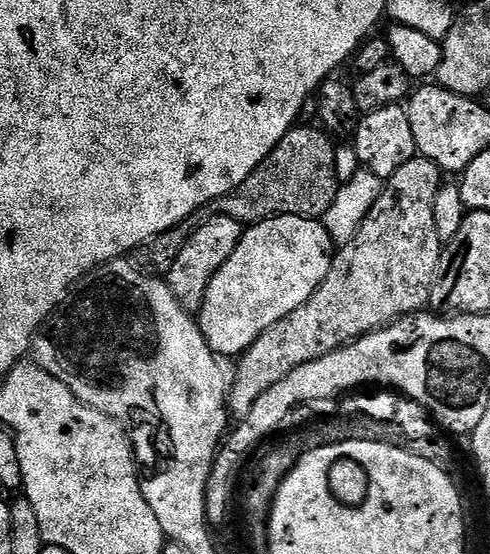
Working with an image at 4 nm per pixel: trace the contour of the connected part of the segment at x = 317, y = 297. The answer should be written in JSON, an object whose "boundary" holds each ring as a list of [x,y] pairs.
{"boundary":[[[418,156],[403,164],[403,168],[399,168],[394,174],[388,175],[377,205],[371,208],[352,240],[344,243],[334,253],[333,267],[329,269],[323,284],[311,296],[311,300],[295,308],[291,316],[271,324],[271,328],[267,328],[267,332],[263,332],[263,336],[259,336],[259,340],[255,340],[255,344],[251,344],[251,348],[240,355],[233,375],[233,390],[229,393],[229,409],[238,419],[245,418],[247,412],[251,412],[255,400],[259,400],[259,396],[263,396],[263,392],[267,392],[271,384],[279,384],[279,380],[283,380],[287,372],[319,356],[330,354],[348,342],[356,342],[372,330],[380,330],[382,326],[388,326],[390,322],[396,322],[406,314],[415,314],[428,307],[425,305],[432,294],[434,297],[439,275],[443,270],[443,237],[436,222],[436,198],[443,185],[441,174],[443,175],[443,170],[438,163]]]}

